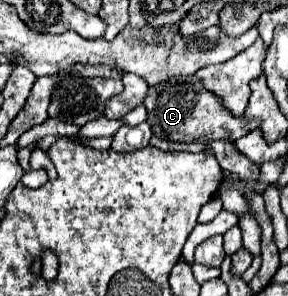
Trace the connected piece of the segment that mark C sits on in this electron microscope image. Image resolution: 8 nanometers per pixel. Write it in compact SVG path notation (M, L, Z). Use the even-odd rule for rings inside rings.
M174 76L166 82L148 88L148 96L144 98L144 106L148 110L148 124L154 134L160 138L168 138L172 142L212 142L212 140L236 141L260 126L258 118L246 118L230 114L222 100L208 92L204 84L196 76Z

